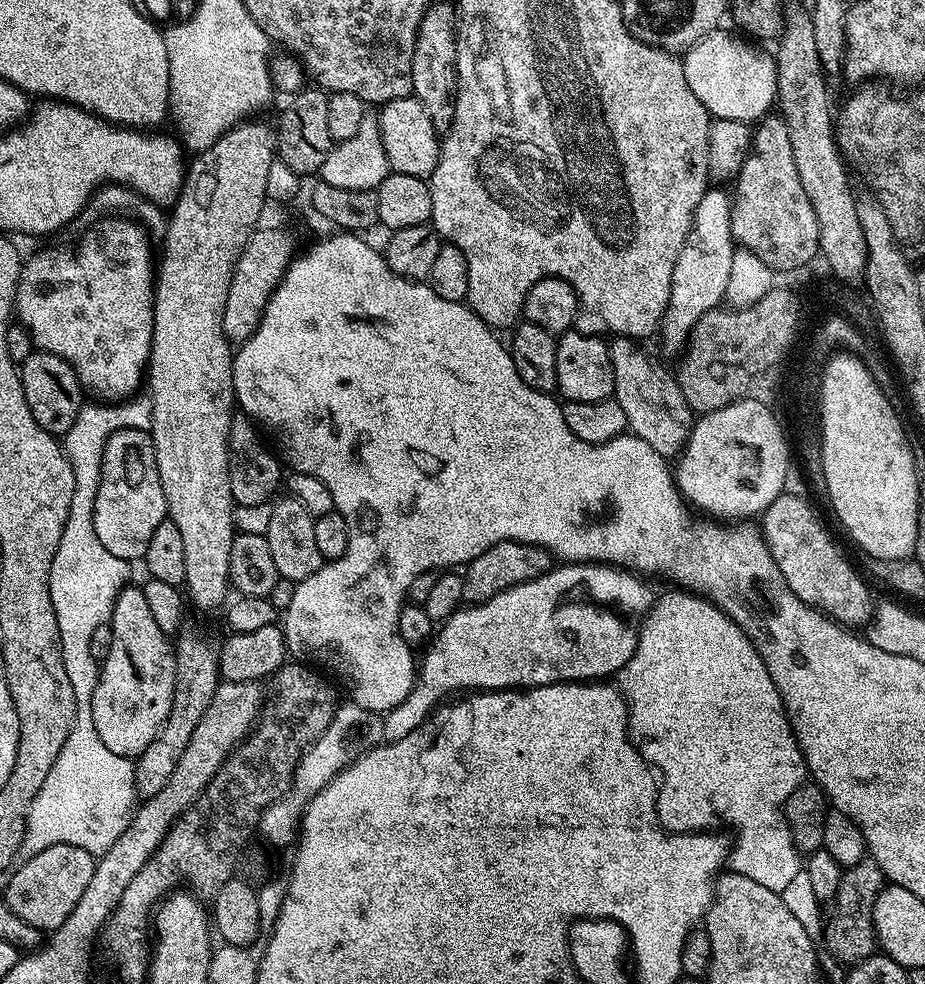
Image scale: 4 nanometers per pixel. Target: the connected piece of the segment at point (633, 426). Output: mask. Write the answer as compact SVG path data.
M617 336L608 344L616 387L614 398L626 414L631 435L642 438L642 442L648 443L660 456L679 457L684 451L688 433L692 431L694 413L675 375L667 372L654 357L647 356L640 347L630 336Z

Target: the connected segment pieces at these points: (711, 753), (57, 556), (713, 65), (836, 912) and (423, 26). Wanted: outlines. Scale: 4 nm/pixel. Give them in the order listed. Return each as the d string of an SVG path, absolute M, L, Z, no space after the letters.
M672 590L664 597L657 599L644 617L638 628L636 638L636 653L630 662L618 673L618 687L626 701L628 710L628 734L632 737L632 745L640 751L640 757L658 773L662 783L656 793L656 816L661 826L670 832L707 832L719 829L719 824L725 824L736 831L736 840L731 845L726 861L727 867L738 874L746 874L753 882L766 886L766 890L774 890L781 894L787 893L787 888L796 880L796 875L802 872L802 854L792 845L792 835L784 820L784 803L798 786L805 783L808 776L808 766L804 763L804 755L796 745L796 737L792 735L792 726L780 701L778 690L762 662L756 647L752 645L748 635L744 633L721 608L717 608L711 600L695 595L687 590Z
M140 394L135 398L119 402L88 402L81 407L78 418L74 418L74 426L62 437L62 447L70 466L74 470L74 498L70 498L70 514L66 514L66 526L62 530L62 542L58 542L58 550L54 554L54 562L50 566L50 602L54 602L54 614L58 618L58 638L62 650L62 662L66 666L66 675L70 678L70 686L74 686L74 702L76 717L74 726L70 726L70 734L66 734L66 742L62 750L58 750L58 758L54 758L54 766L50 766L50 774L46 774L46 782L42 782L42 790L34 798L24 822L24 841L20 843L20 856L27 858L34 854L42 854L55 844L82 846L82 850L99 854L110 850L118 834L126 830L132 820L132 814L138 804L136 790L136 765L129 757L114 754L102 738L98 738L98 730L94 726L92 699L98 686L100 664L90 654L90 638L98 626L109 623L116 605L118 594L123 588L129 587L129 561L110 554L106 546L98 539L94 530L94 498L98 494L98 482L102 474L102 458L104 447L114 434L123 428L152 427L152 402L147 395Z
M724 31L706 34L706 38L683 53L686 82L690 82L694 98L706 106L709 117L752 122L771 113L777 103L776 57L771 51L763 52L747 44L743 35L735 36L732 32Z
M871 858L843 869L840 885L830 901L832 909L824 924L824 944L832 956L837 956L844 966L859 964L877 951L876 927L872 921L872 907L878 894L886 887L884 871Z
M433 3L422 18L416 31L414 62L412 63L412 91L417 100L426 106L426 114L434 122L437 132L447 134L454 122L456 109L456 29L458 27L458 8L455 3Z

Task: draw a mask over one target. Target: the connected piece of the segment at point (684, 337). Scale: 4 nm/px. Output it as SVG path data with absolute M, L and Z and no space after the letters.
M716 186L709 187L702 194L702 202L698 202L698 208L694 210L682 254L678 254L678 262L674 262L670 302L658 329L658 336L664 339L666 351L679 353L687 344L696 320L712 308L719 308L725 303L732 262L737 255L732 239L732 196Z

